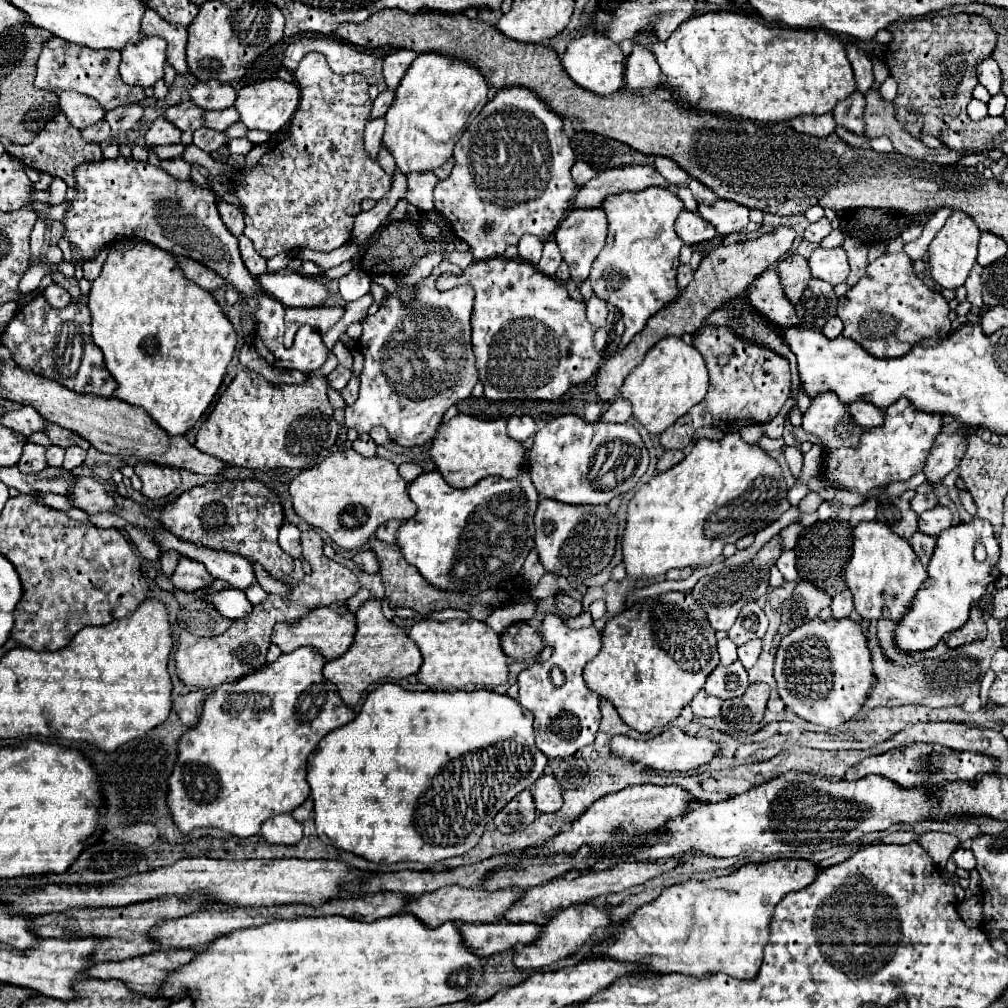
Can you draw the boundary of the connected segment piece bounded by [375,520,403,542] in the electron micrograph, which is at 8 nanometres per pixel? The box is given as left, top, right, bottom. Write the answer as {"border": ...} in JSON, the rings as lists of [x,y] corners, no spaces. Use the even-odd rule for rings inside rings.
{"border":[[[393,520],[393,522],[387,522],[385,526],[379,526],[377,528],[377,540],[385,540],[385,542],[393,542],[395,538],[395,532],[397,532],[397,526],[401,526],[403,522],[401,520]]]}

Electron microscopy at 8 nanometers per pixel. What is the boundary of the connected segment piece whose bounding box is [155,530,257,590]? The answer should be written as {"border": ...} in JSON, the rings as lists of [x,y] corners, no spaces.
{"border":[[[167,530],[155,532],[155,538],[161,542],[163,552],[177,550],[181,556],[189,556],[189,558],[205,564],[209,574],[213,574],[219,580],[229,582],[237,590],[245,590],[257,582],[255,572],[253,572],[253,564],[239,554],[227,554],[227,552],[207,550],[203,546],[193,546],[189,542],[179,540],[177,536],[173,536]]]}

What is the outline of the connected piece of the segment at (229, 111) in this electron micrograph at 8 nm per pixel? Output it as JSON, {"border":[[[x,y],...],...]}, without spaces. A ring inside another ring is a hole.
{"border":[[[225,108],[221,112],[203,112],[203,118],[205,118],[205,128],[223,132],[227,126],[239,120],[239,114],[235,108]]]}

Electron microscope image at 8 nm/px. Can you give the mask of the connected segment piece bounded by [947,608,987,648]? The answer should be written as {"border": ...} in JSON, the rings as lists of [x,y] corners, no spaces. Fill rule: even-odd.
{"border":[[[973,608],[971,616],[969,616],[969,622],[965,622],[965,626],[961,630],[955,630],[953,634],[949,634],[947,646],[957,648],[957,646],[969,644],[973,640],[981,640],[981,638],[985,638],[985,634],[987,634],[987,628],[985,628],[983,614],[981,614],[979,608]]]}

